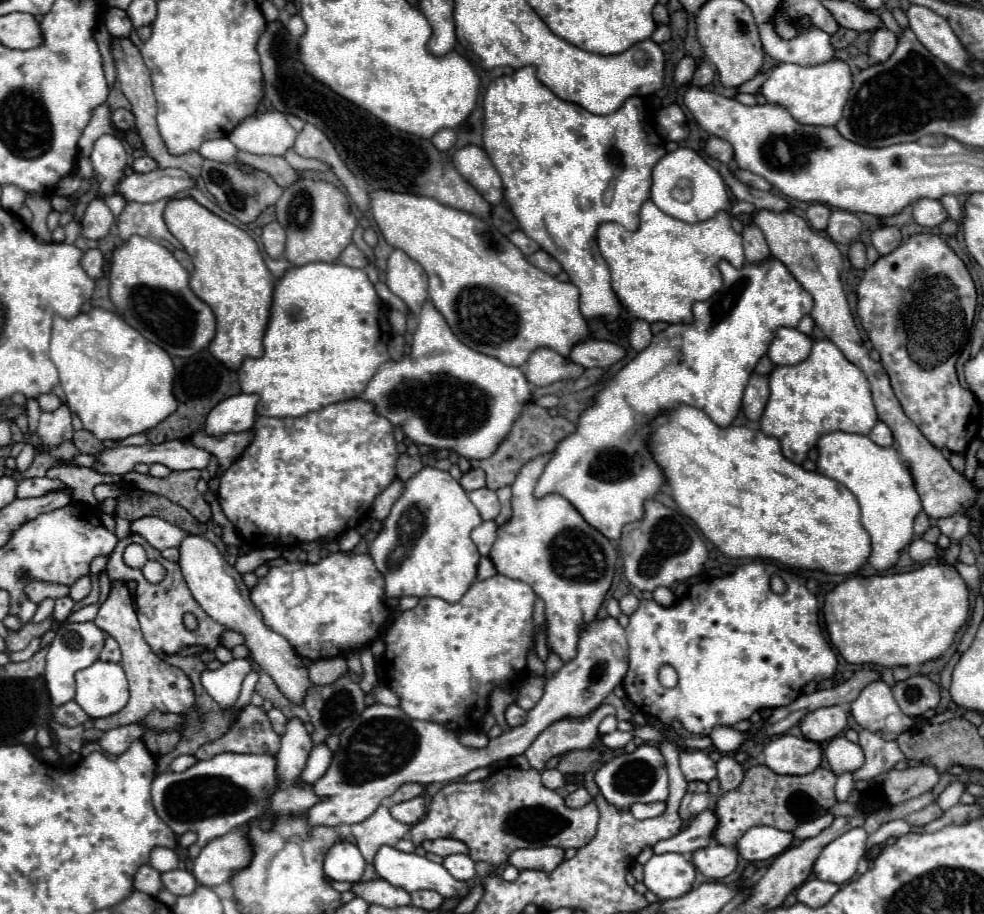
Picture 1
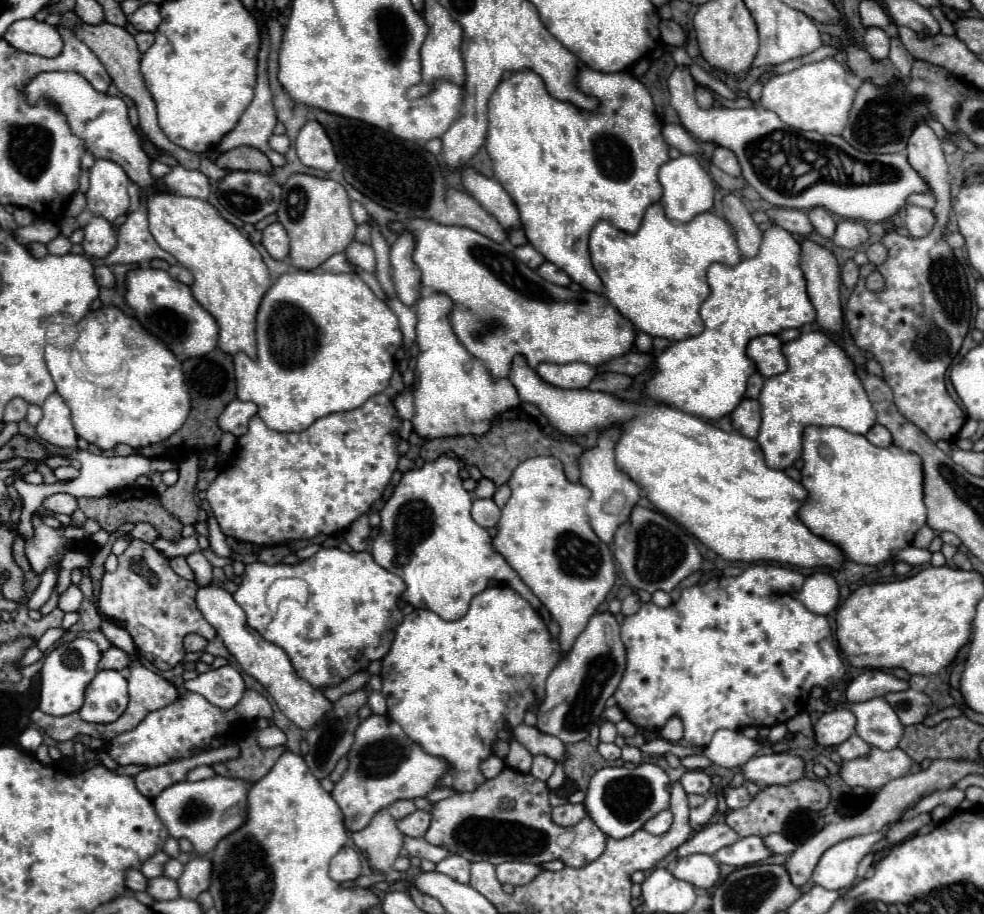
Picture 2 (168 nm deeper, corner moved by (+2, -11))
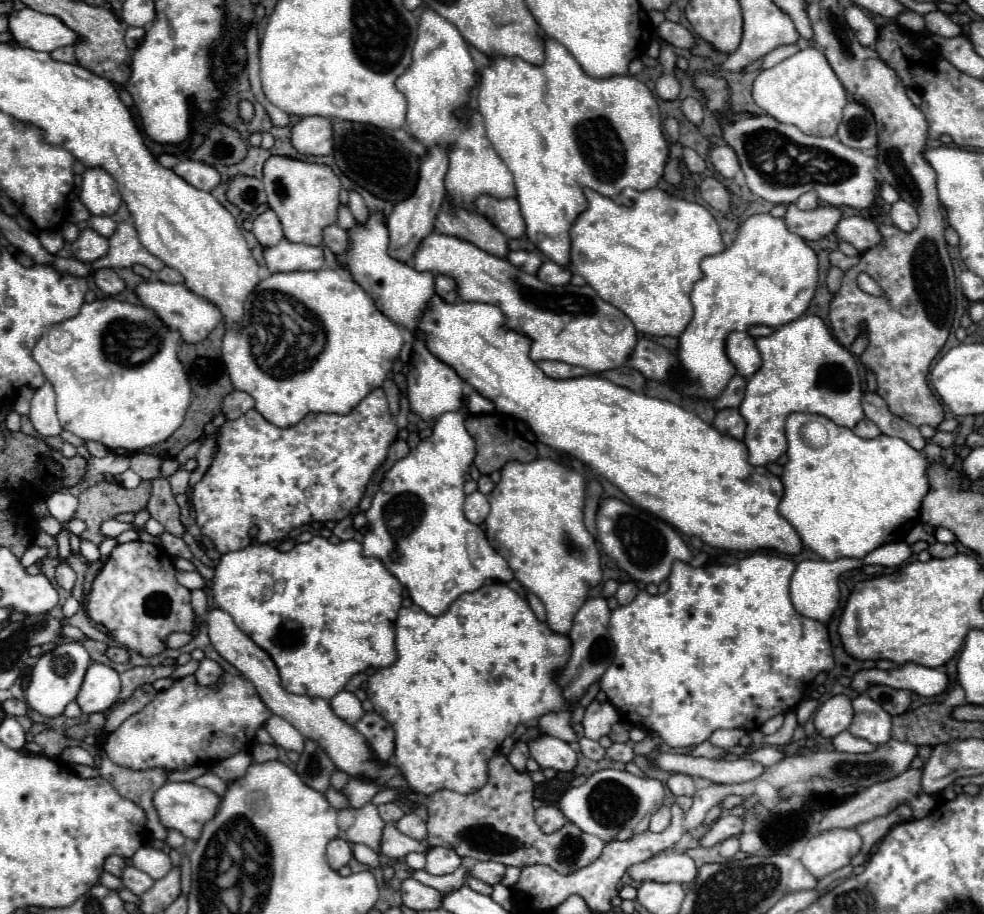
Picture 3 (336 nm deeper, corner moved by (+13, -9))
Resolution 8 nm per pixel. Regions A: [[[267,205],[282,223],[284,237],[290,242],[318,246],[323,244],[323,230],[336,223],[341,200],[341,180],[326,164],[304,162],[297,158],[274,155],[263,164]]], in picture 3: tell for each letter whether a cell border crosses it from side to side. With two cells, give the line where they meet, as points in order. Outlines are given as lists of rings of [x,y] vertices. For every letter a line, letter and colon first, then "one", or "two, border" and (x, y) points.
A: one

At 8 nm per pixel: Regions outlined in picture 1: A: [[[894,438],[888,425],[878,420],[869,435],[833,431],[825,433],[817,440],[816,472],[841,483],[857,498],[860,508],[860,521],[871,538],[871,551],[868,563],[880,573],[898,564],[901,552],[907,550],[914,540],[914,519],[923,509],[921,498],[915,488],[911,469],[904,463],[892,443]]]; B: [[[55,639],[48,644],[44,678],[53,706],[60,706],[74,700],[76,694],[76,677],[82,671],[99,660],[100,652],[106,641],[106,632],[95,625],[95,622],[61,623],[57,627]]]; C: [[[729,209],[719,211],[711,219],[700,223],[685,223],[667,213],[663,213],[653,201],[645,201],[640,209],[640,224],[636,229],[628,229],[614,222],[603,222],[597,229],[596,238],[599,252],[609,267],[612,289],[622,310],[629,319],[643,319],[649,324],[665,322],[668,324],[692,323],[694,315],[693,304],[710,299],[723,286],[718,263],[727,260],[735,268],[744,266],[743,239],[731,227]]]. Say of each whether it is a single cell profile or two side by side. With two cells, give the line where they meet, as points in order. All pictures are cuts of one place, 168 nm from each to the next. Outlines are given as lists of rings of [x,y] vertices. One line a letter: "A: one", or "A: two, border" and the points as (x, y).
A: two, border (867, 436), (877, 444), (891, 446)
B: one
C: one

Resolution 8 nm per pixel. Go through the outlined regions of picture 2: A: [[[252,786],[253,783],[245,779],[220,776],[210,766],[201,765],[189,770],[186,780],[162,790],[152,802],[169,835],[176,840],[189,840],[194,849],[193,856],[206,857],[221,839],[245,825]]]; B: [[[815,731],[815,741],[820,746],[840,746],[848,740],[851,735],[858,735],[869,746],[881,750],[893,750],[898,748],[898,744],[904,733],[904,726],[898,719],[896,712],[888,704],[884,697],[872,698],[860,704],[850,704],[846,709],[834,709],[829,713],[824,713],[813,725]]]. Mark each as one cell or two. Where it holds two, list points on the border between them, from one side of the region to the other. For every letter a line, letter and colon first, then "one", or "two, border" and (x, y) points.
A: two, border (215, 772), (212, 776), (204, 779), (186, 780)
B: two, border (848, 708), (855, 718), (855, 733)

